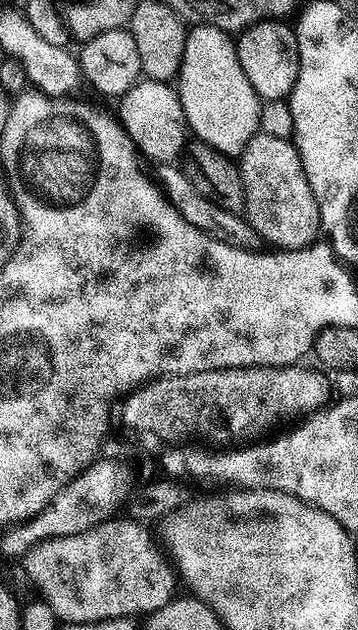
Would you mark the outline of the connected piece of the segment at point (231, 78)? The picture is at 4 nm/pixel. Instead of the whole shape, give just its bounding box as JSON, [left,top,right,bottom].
[174,25,261,157]

